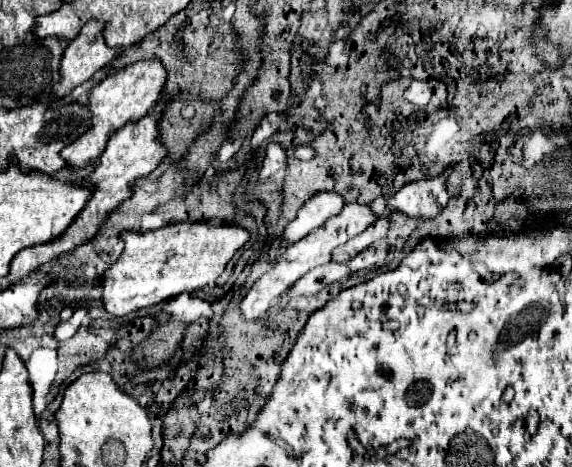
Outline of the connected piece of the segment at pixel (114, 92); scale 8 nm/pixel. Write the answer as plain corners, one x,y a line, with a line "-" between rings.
141,60
135,62
111,76
107,76
103,82
99,82
93,90
91,96
85,104
85,108
91,112
91,126
87,128
85,134
81,134
75,142
71,142
63,152
61,158
65,158
69,170
83,170
87,168
93,160
97,160
105,146
107,138
115,134
115,130
123,128
127,122
135,122
135,118
143,118
147,110
161,98
161,90
165,84
165,70
159,60

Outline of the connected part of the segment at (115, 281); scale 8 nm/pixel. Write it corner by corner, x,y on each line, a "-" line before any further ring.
175,222
149,232
123,232
125,250
121,252
119,260
101,278
101,290
103,290
101,304
111,316
127,316
139,308
175,298
181,292
193,292
197,288
203,288
207,286
207,282
217,280
221,276
227,262
247,240
249,232
243,228
225,226
225,224
207,226
203,222

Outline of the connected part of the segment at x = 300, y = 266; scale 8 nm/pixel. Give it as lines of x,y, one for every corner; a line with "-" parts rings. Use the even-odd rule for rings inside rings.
345,204
343,212
335,218
331,218
325,226
313,230
309,236
305,236
303,240
299,240
297,244
293,244
273,266
273,270
269,268
257,282
255,286
245,294
245,298
241,300
241,318
243,320
255,320
261,314
267,312
267,308
293,284
297,282
303,274
307,274
309,270
313,270
315,266
323,266
331,262
331,252
337,246
343,246
347,240
359,236
361,232
367,230
367,226
371,226
375,220
379,220
379,216
369,208
369,206
361,206
361,204

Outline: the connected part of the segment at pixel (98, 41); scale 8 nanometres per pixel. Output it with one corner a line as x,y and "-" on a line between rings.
87,22
79,36
65,46
61,58
61,80
55,84
53,96
65,96
115,58
115,50
103,42
99,28
99,22

